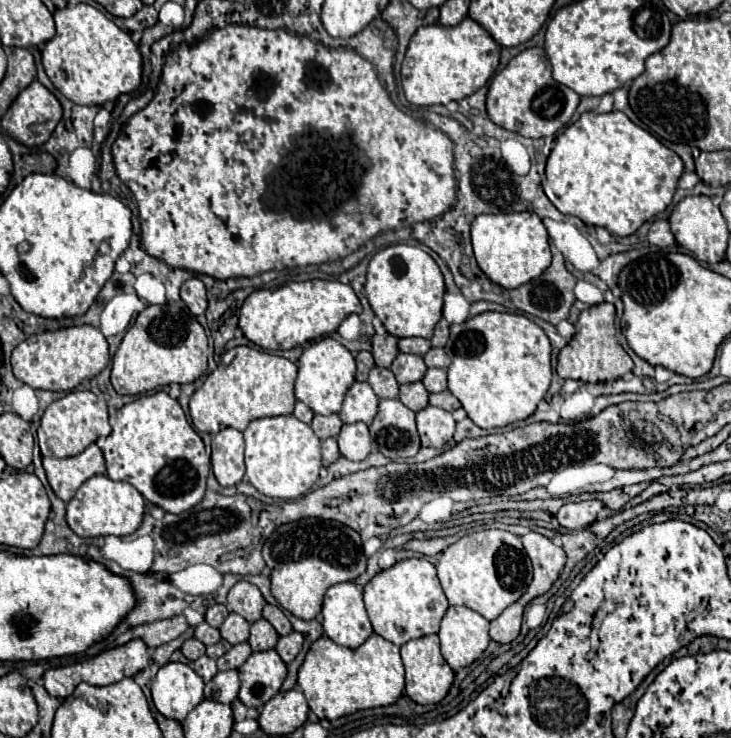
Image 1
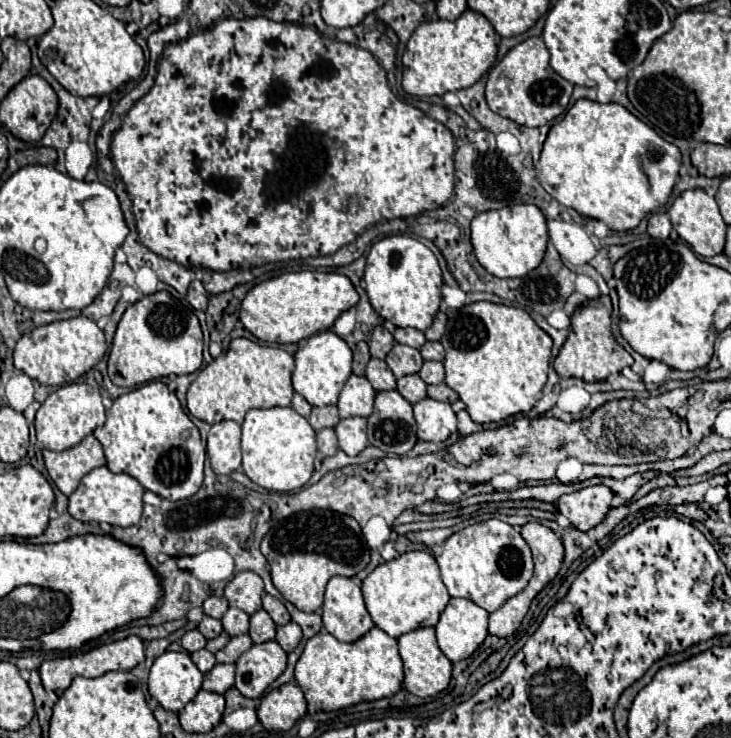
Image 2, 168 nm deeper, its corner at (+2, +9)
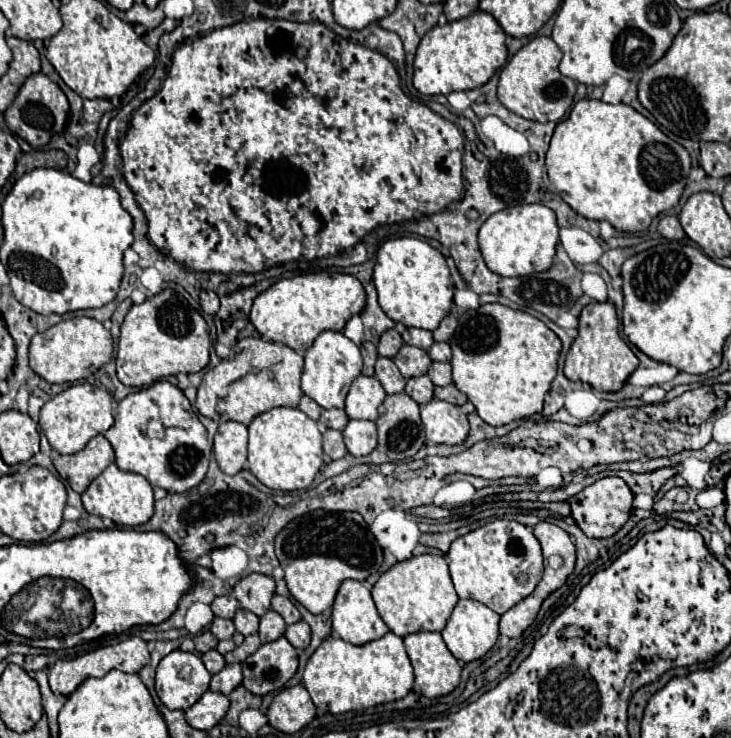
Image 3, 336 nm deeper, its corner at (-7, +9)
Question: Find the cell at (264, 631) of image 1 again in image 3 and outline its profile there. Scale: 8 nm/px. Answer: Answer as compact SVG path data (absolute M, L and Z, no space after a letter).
M267 610L263 616L261 616L261 624L259 624L259 638L261 642L273 642L277 638L281 638L285 634L285 620L275 612L275 610Z

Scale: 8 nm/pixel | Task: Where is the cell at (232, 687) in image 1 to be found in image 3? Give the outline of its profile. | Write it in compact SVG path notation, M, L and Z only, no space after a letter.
M227 664L221 672L213 674L211 690L221 694L231 694L241 684L241 664Z

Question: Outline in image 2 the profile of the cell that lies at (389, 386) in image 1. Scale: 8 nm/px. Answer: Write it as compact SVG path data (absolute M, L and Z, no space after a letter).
M372 358L366 366L366 378L374 390L396 390L396 378L388 364L380 358Z

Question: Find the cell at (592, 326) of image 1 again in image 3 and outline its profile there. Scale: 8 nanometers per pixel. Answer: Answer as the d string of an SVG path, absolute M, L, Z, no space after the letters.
M613 302L587 304L579 316L579 334L573 340L573 346L569 348L565 358L565 368L563 368L565 376L569 380L585 382L601 392L619 390L625 384L627 376L639 366L639 360L633 354L633 350L621 340L617 328L619 328L619 318Z

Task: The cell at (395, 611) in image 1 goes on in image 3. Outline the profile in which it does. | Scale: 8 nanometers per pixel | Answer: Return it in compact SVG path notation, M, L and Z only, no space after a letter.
M421 554L391 566L373 586L373 600L387 628L397 636L409 636L419 630L441 632L457 604L457 594L443 556Z

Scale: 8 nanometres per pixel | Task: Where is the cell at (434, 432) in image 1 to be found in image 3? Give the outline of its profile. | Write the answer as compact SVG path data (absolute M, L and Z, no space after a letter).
M437 398L421 408L421 420L427 440L435 444L463 444L469 432L469 422L461 408Z

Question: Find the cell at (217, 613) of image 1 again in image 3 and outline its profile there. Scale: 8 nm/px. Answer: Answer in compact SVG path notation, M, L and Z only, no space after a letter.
M219 596L219 598L213 600L211 610L213 610L215 616L221 616L221 618L233 618L235 612L239 610L239 602L237 602L233 596Z

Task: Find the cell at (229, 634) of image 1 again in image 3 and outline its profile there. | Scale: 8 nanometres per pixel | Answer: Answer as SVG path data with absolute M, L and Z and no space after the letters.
M237 610L233 622L235 622L235 630L241 632L243 636L255 634L259 630L259 616L255 616L249 610Z

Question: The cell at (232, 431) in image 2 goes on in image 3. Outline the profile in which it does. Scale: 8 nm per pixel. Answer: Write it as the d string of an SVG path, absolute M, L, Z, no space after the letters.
M223 422L215 434L213 454L225 474L237 474L247 464L247 426Z

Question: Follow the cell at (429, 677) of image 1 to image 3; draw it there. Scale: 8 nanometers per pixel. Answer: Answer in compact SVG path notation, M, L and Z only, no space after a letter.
M415 632L405 636L405 648L415 668L415 684L427 698L439 698L455 690L461 664L453 658L439 632Z

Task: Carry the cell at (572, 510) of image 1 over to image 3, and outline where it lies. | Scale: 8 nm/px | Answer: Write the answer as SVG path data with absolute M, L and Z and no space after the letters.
M601 478L595 484L583 488L579 494L569 498L571 516L575 518L577 526L589 538L609 538L613 536L629 518L631 514L633 494L621 478Z

